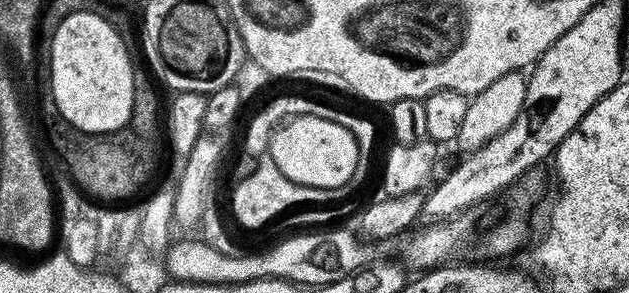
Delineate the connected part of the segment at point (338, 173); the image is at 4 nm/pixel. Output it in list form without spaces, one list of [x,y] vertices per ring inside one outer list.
[[[297,117],[276,127],[271,132],[269,158],[277,169],[281,169],[281,173],[285,173],[285,177],[289,177],[289,181],[317,189],[337,189],[337,185],[345,185],[345,181],[349,181],[349,177],[353,177],[353,173],[360,170],[359,146],[353,133],[349,133],[345,125],[337,125],[337,121],[325,121],[325,117]]]

